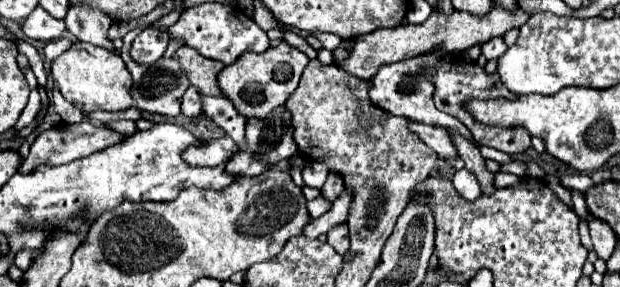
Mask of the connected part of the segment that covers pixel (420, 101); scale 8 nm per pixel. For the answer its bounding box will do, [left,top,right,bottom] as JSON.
[370,52,472,140]

